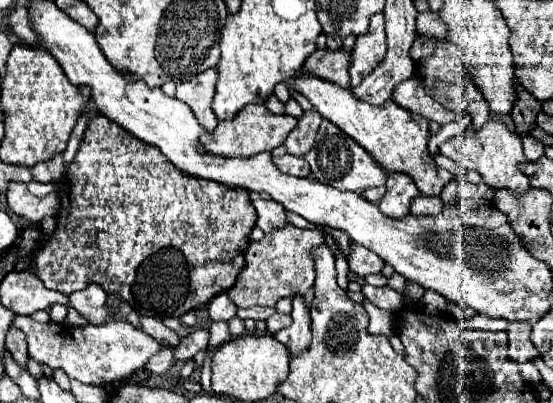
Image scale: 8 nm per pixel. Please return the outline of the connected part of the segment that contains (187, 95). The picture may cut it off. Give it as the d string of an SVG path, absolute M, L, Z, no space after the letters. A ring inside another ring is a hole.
M206 70L204 74L198 74L196 78L178 84L176 88L176 98L180 98L182 102L186 102L196 120L200 122L200 126L204 126L204 130L214 130L216 128L216 118L212 118L212 94L214 94L214 86L216 86L216 70Z

